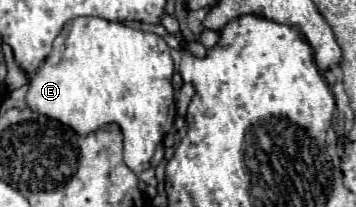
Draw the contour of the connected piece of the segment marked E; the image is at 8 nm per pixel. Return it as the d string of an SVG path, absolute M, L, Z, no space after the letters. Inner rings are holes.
M74 18L52 46L52 54L30 80L26 102L30 110L54 118L80 136L104 124L118 124L124 134L124 162L140 174L150 168L150 158L176 116L170 48L164 38L140 32L126 23L102 18Z

